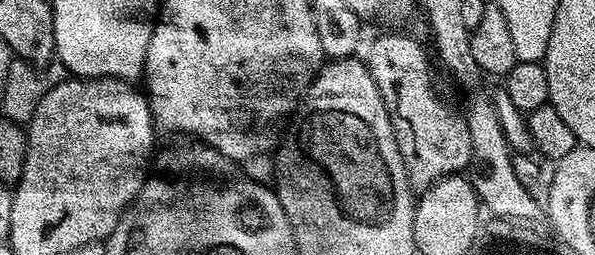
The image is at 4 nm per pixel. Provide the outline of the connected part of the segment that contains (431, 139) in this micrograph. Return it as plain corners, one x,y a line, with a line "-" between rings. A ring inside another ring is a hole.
381,34
369,46
367,65
379,88
379,96
383,96
383,104
387,104
387,112
393,121
395,140
399,144
403,164
407,168
409,185
414,191
424,192
441,178
468,171
473,161
469,123
437,95
437,86
433,83
434,63
431,61
430,53
428,56
415,39
408,38
405,34

